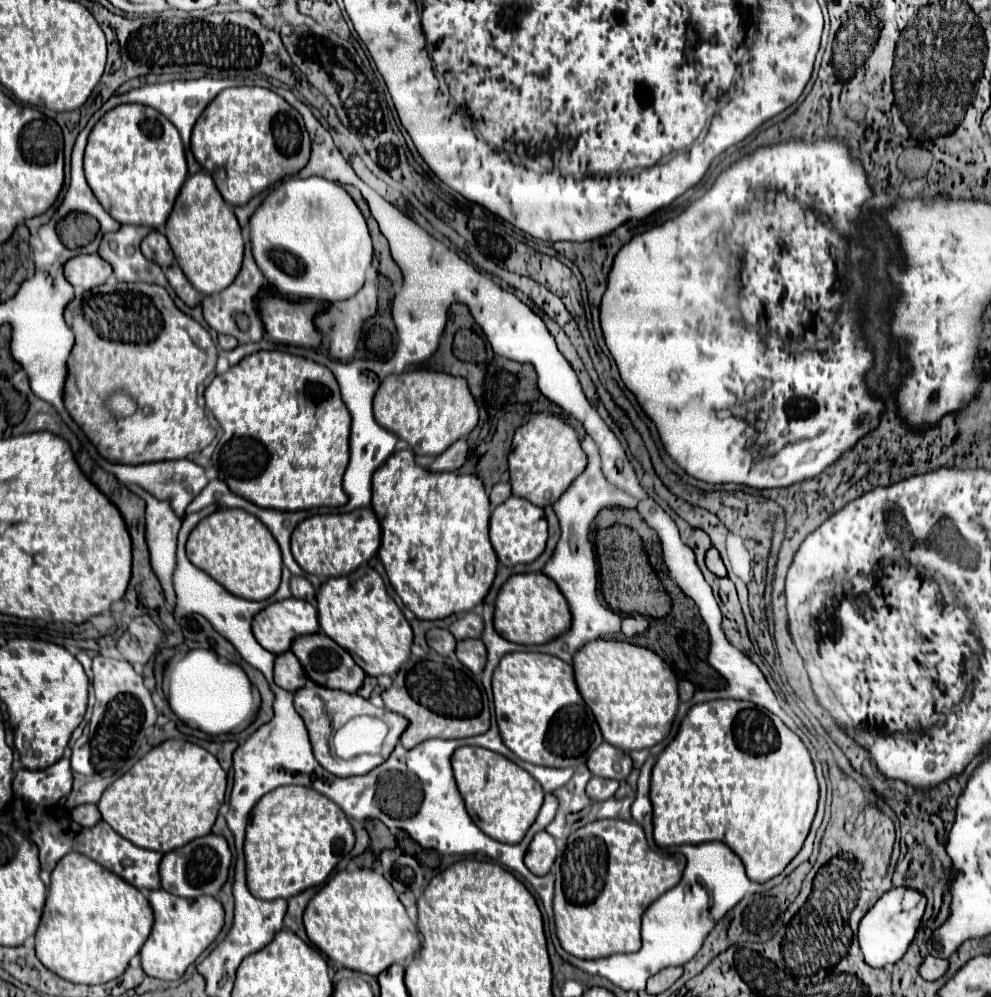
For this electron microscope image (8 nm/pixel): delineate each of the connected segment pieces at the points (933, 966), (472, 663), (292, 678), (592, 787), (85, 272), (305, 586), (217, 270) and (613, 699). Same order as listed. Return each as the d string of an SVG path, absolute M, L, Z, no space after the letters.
M926 956L924 962L918 966L918 974L924 980L938 980L944 972L946 972L946 960L940 960L934 956Z
M468 638L468 640L460 640L456 646L456 656L458 660L472 670L474 674L480 674L484 664L486 664L486 648L484 642L478 638Z
M282 652L276 656L274 682L276 682L276 686L290 690L290 692L296 692L298 688L302 688L306 684L304 670L292 652Z
M592 776L586 786L586 794L590 800L608 800L616 794L616 790L618 790L618 780L596 778L596 776Z
M80 254L64 264L64 276L74 288L94 288L112 276L112 268L98 254Z
M292 576L292 580L290 580L290 590L292 590L292 596L294 596L294 598L308 600L308 602L316 604L316 592L314 592L312 584L310 584L304 576Z
M196 172L184 182L174 210L166 220L166 238L174 252L176 264L198 292L220 292L236 278L244 256L242 232L232 206L224 202L208 172Z
M592 640L574 654L572 666L574 666L578 692L582 700L586 702L586 706L592 710L600 726L600 732L608 744L624 752L632 752L632 750L652 748L654 744L666 738L678 710L678 690L676 690L676 676L672 668L658 654L654 654L648 648L628 644L628 642Z

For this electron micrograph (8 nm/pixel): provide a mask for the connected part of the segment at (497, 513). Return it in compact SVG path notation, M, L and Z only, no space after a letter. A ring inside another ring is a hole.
M510 496L506 502L494 508L490 516L490 542L502 566L534 562L544 552L546 540L548 540L548 524L542 508L518 496Z

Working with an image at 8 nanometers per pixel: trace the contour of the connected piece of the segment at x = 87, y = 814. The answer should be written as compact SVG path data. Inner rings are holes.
M80 804L78 808L74 808L70 812L70 816L80 824L80 826L94 826L96 822L100 822L100 812L98 812L98 806L96 804Z

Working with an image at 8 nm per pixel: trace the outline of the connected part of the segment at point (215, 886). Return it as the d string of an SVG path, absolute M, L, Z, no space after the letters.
M208 834L204 838L196 838L196 840L188 842L186 846L164 854L164 858L160 862L162 888L174 896L180 896L180 898L216 896L228 878L230 858L232 858L232 854L230 854L228 844L222 836Z

